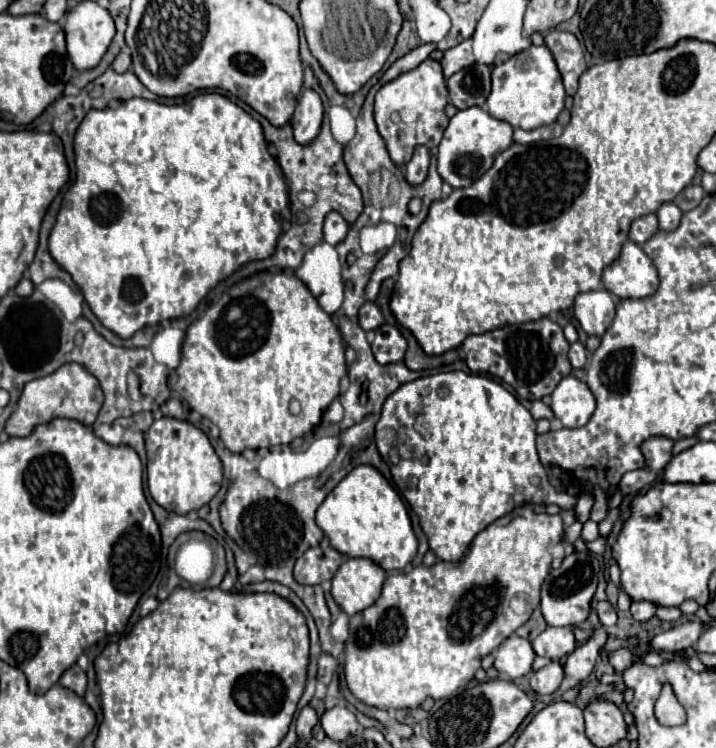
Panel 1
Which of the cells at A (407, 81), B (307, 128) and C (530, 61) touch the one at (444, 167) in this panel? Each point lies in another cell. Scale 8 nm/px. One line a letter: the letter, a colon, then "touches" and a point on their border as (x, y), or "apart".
A: touches (442, 133)
B: apart
C: touches (498, 118)

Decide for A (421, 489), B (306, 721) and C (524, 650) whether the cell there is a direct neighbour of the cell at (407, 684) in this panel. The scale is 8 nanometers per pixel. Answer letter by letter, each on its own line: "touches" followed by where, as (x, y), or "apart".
A: touches (484, 528)
B: apart
C: touches (502, 641)

